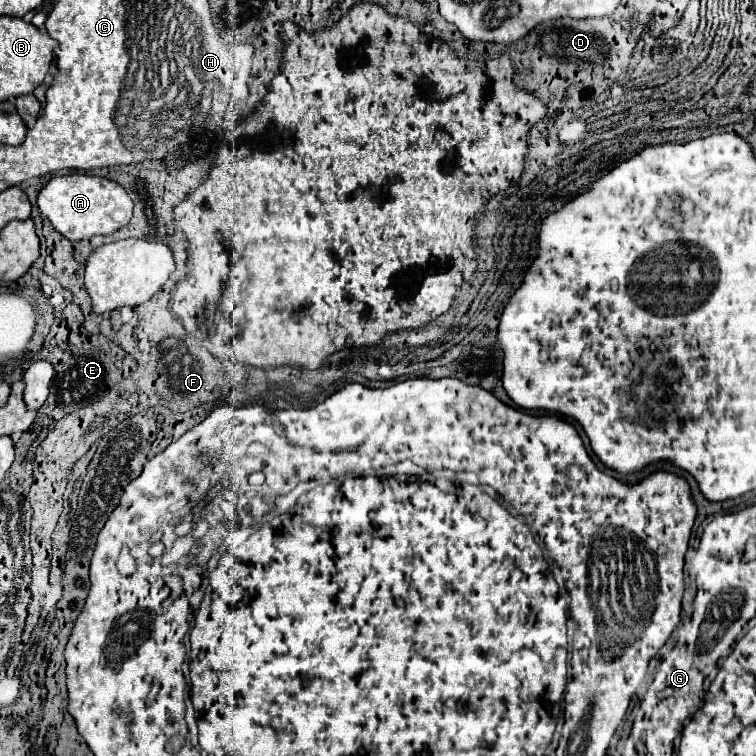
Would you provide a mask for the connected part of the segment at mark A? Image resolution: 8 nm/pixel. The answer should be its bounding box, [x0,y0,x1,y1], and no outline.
[37,174,133,242]

